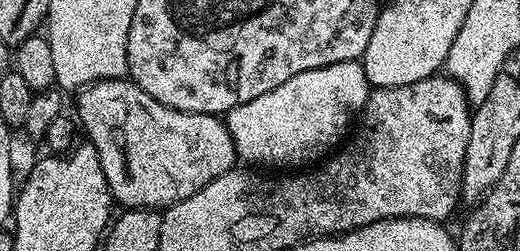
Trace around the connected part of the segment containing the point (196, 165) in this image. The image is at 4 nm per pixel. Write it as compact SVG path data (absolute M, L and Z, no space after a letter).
M132 79L96 81L80 90L76 97L76 120L84 136L85 133L89 136L86 137L88 144L93 145L99 155L99 163L114 202L125 209L164 210L195 195L195 191L207 187L211 179L219 179L219 175L238 164L237 148L229 134L228 124L220 116L184 113L167 107L151 99L151 95L147 95L147 91L140 89Z

